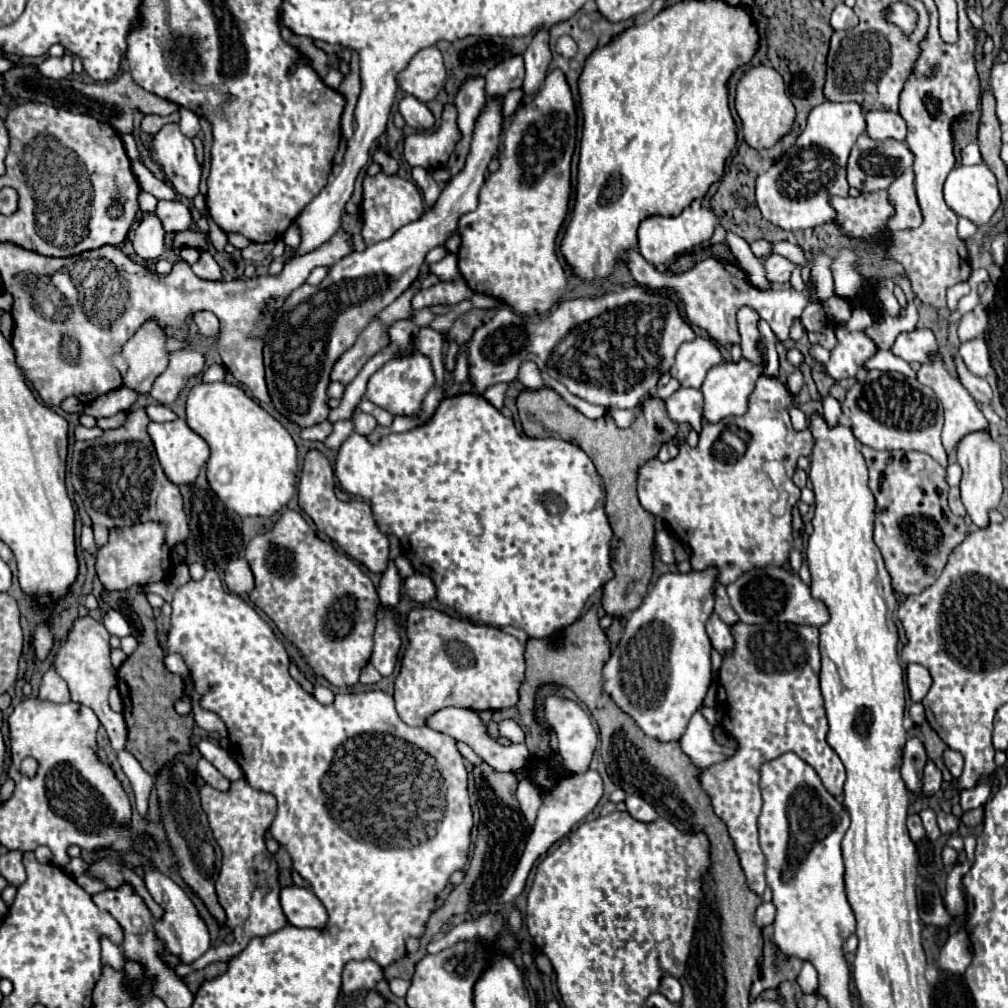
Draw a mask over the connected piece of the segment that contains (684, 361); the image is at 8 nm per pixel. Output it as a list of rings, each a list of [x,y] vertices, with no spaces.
[[[697,337],[691,343],[683,343],[675,357],[675,377],[681,387],[699,389],[707,371],[721,363],[721,351],[711,339]]]

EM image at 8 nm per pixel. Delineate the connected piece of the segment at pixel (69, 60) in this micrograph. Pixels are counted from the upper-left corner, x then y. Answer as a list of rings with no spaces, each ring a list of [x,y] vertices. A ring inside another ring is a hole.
[[[65,53],[63,57],[47,57],[39,65],[39,73],[49,79],[65,79],[73,71],[73,55]]]

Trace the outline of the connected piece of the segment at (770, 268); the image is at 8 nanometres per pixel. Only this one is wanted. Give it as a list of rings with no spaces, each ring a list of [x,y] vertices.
[[[769,255],[765,259],[765,271],[767,271],[767,279],[771,283],[785,283],[789,281],[791,271],[795,269],[795,265],[791,261],[787,261],[781,255]]]

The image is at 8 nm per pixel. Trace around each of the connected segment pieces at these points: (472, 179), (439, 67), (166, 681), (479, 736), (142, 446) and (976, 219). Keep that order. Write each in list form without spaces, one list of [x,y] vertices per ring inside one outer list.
[[[501,99],[485,105],[483,115],[475,123],[471,151],[465,167],[451,177],[437,205],[425,211],[423,219],[405,225],[393,237],[369,245],[365,251],[353,251],[337,261],[319,285],[303,283],[275,311],[273,325],[265,335],[263,361],[269,397],[275,409],[301,429],[313,427],[329,415],[329,375],[335,361],[355,343],[357,335],[391,305],[419,273],[425,255],[443,243],[455,229],[459,215],[477,207],[477,195],[485,183],[485,169],[497,153],[501,135]]]
[[[437,47],[419,51],[411,63],[397,75],[397,85],[405,95],[413,95],[423,103],[429,103],[445,83],[443,55]]]
[[[133,585],[125,591],[103,591],[101,601],[125,613],[131,625],[131,633],[139,643],[133,655],[129,655],[117,671],[117,689],[123,699],[123,717],[129,729],[127,751],[131,751],[139,759],[141,767],[147,773],[155,775],[155,771],[163,763],[169,763],[181,751],[183,753],[189,751],[189,739],[191,739],[191,731],[195,723],[193,715],[181,717],[173,709],[175,699],[181,699],[183,695],[183,679],[165,669],[165,663],[163,663],[165,653],[159,647],[159,641],[155,635],[153,609],[147,603],[147,597],[141,585]]]
[[[447,707],[443,711],[437,711],[435,715],[431,715],[431,719],[427,721],[427,725],[435,731],[441,731],[441,733],[447,733],[451,735],[453,739],[457,741],[463,741],[467,743],[483,761],[487,761],[495,771],[519,771],[521,767],[525,767],[527,759],[529,759],[529,751],[525,745],[501,745],[497,743],[493,737],[489,737],[487,733],[487,725],[483,723],[483,719],[471,711],[471,709],[457,709],[457,707]]]
[[[137,409],[127,413],[127,421],[119,429],[105,431],[93,441],[77,441],[71,457],[71,483],[81,495],[85,511],[93,519],[95,543],[101,547],[111,527],[131,527],[135,523],[165,523],[165,543],[169,547],[181,543],[189,535],[189,523],[183,511],[179,487],[171,483],[155,455],[153,441],[147,433],[147,413]]]
[[[957,165],[943,185],[945,203],[959,217],[971,219],[975,225],[985,225],[999,209],[997,181],[991,169],[981,165]]]

